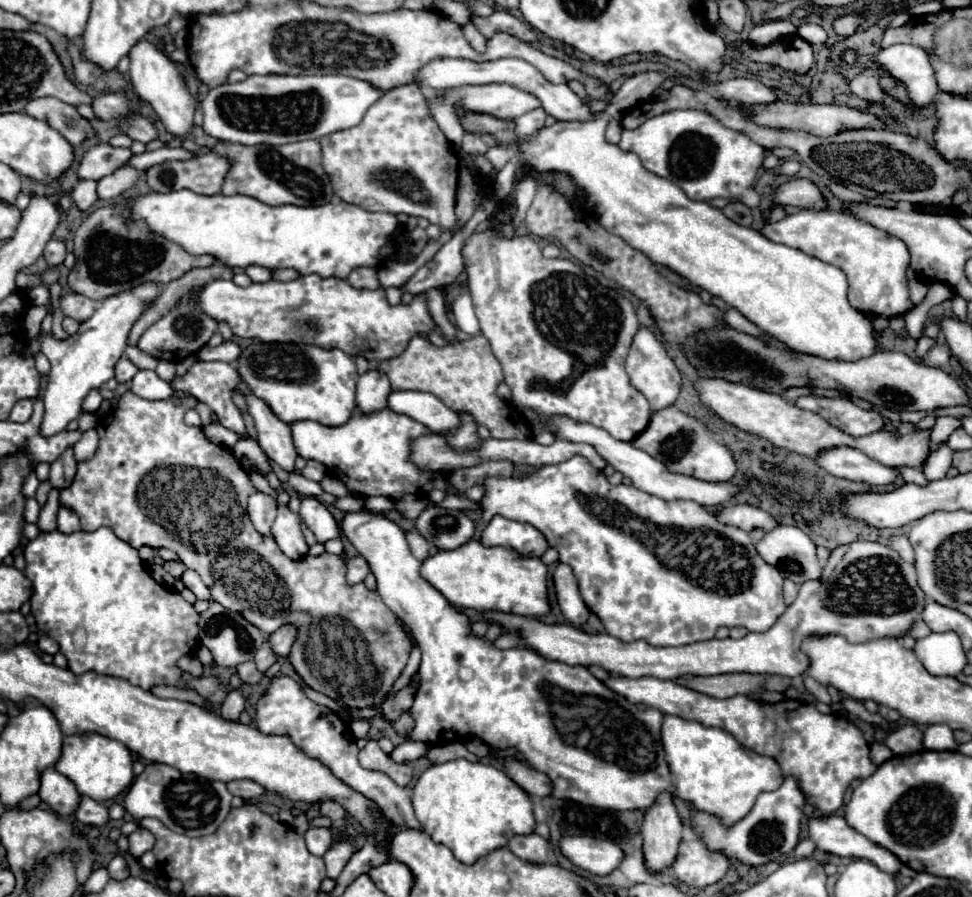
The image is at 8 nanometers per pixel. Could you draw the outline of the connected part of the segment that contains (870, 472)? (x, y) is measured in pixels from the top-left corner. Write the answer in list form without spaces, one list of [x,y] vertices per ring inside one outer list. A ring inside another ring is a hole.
[[[854,448],[824,450],[816,458],[816,462],[834,476],[848,478],[854,482],[864,482],[868,486],[890,486],[900,476],[898,468],[884,466]]]

